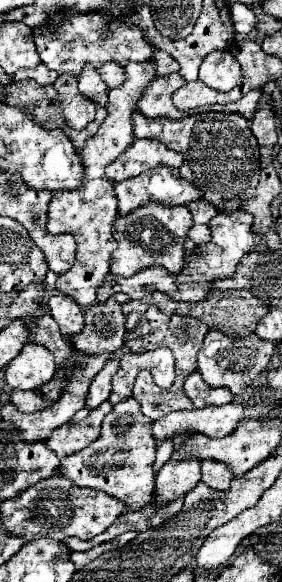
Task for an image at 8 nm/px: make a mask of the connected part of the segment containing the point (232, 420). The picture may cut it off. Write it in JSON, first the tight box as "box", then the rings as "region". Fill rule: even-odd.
{"box":[153,402,251,440],"region":[[[229,402],[223,406],[205,406],[193,410],[175,410],[153,422],[155,440],[173,438],[175,432],[195,432],[211,438],[227,436],[245,418],[251,406],[247,402]]]}

